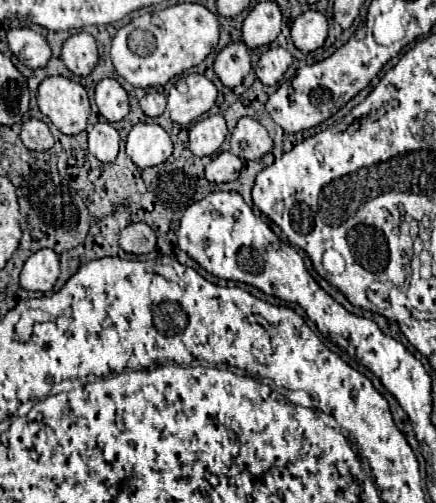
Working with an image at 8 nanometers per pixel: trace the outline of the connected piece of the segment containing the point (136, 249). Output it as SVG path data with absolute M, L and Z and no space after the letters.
M137 222L137 224L129 224L121 234L119 234L119 246L129 252L129 254L149 254L155 250L155 244L157 244L157 238L155 238L155 232L143 224L143 222Z

